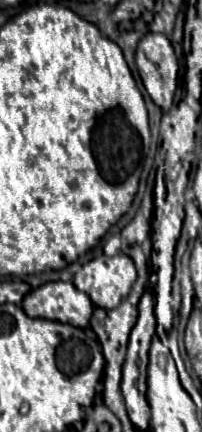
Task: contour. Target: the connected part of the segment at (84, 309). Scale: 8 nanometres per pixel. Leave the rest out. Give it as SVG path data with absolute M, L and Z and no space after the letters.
M48 282L32 290L22 308L30 318L46 318L78 328L88 326L94 310L88 294L76 290L72 282Z

